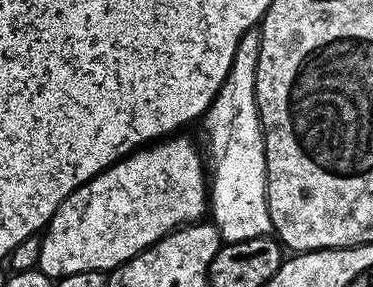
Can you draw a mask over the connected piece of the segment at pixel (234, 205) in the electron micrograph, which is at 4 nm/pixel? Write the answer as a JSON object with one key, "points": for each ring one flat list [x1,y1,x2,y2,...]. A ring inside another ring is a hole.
{"points":[[259,29,246,31,238,44,238,52,234,52,234,64,230,64,222,88,218,88,218,96,214,96,202,119,204,134,208,137,206,166,210,171,210,218,224,244,272,234,264,129,256,103,259,51]]}

